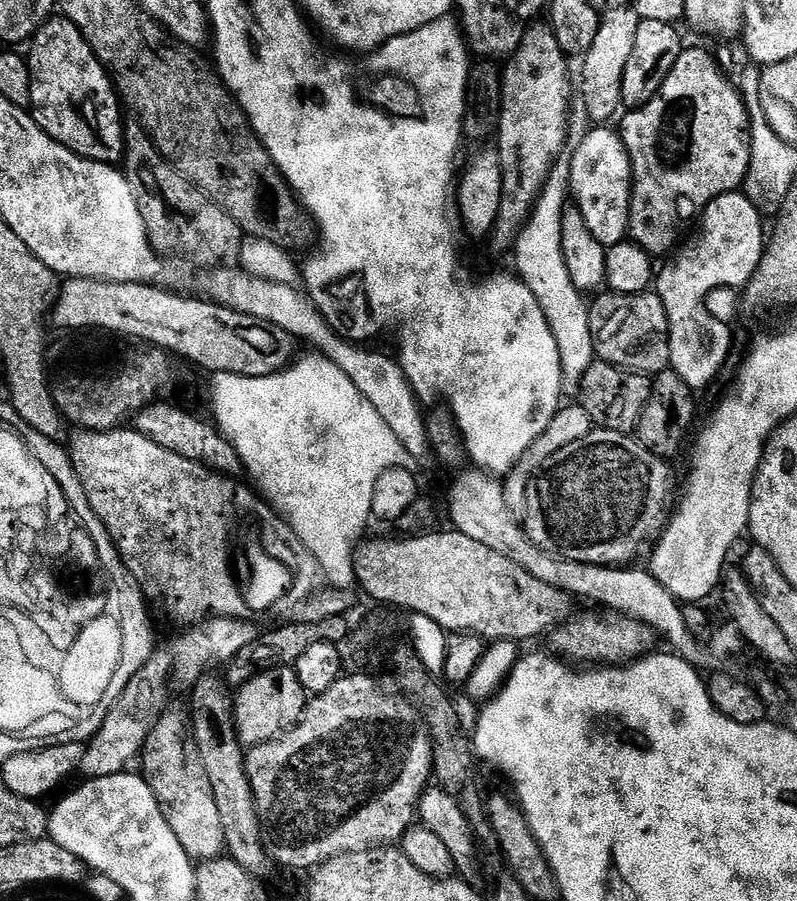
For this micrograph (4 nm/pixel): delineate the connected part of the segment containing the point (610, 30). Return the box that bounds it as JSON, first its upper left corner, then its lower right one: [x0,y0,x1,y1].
[570,6,636,131]

